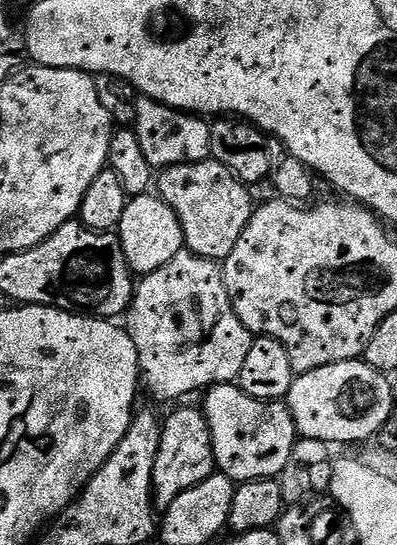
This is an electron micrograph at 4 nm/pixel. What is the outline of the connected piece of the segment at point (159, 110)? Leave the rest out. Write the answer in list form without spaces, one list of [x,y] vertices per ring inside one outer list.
[[[139,98],[139,109],[135,109],[135,121],[131,130],[139,137],[147,161],[155,169],[164,169],[184,163],[202,163],[210,158],[211,126],[202,116],[188,111],[176,111],[154,99]]]

